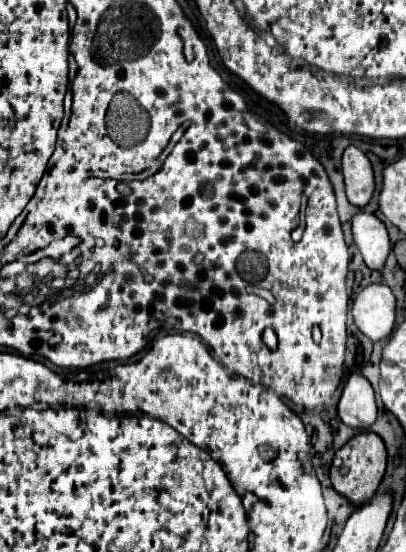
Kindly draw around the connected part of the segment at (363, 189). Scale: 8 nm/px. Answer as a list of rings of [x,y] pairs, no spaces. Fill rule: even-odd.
[[[349,145],[343,153],[343,175],[349,203],[363,209],[373,197],[375,177],[369,159],[355,145]]]

